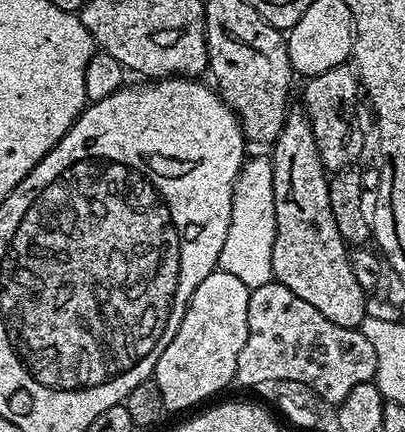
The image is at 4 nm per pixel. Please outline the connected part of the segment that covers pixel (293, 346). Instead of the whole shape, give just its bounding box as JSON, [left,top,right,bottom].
[235,282,377,406]

